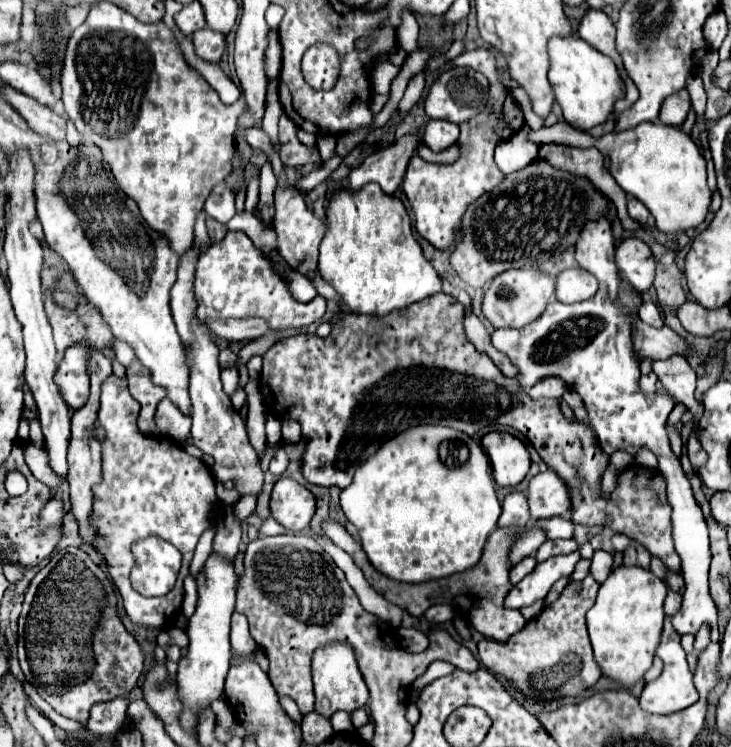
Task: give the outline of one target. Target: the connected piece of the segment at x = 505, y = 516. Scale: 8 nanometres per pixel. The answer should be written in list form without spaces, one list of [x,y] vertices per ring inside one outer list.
[[[512,492],[506,496],[502,506],[502,516],[498,520],[498,526],[526,526],[530,522],[530,510],[528,510],[528,498],[522,492]]]

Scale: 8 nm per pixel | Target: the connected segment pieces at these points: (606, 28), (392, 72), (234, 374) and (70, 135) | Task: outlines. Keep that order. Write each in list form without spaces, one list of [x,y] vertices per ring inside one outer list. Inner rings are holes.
[[[590,8],[584,14],[584,18],[580,22],[580,28],[578,28],[578,36],[582,40],[586,40],[592,48],[596,48],[598,52],[614,58],[618,68],[622,66],[622,58],[618,56],[618,52],[614,48],[614,36],[616,36],[614,24],[602,10]]]
[[[382,60],[376,64],[372,72],[372,90],[376,94],[390,94],[390,84],[398,76],[400,66],[392,64],[390,60]]]
[[[236,366],[223,369],[221,371],[221,382],[224,384],[224,392],[228,396],[232,396],[236,389],[238,388],[239,382],[239,371]]]
[[[69,119],[67,121],[67,126],[66,126],[66,140],[72,147],[81,149],[84,146],[84,142],[79,132],[76,130],[72,121],[70,121]]]

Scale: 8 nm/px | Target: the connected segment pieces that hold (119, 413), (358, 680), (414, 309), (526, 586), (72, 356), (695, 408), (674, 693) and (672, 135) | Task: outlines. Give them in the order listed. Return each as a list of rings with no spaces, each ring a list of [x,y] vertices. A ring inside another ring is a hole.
[[[110,376],[102,384],[100,412],[98,412],[98,424],[104,430],[104,440],[102,440],[102,484],[94,486],[94,510],[92,510],[92,518],[90,518],[92,528],[96,528],[96,538],[92,542],[84,542],[84,538],[80,538],[80,540],[84,546],[92,546],[102,556],[112,582],[116,584],[116,588],[122,594],[124,608],[126,608],[126,614],[132,620],[132,624],[136,624],[140,628],[162,628],[162,626],[170,624],[180,612],[180,606],[184,600],[182,582],[188,576],[188,566],[190,566],[190,560],[194,556],[200,536],[216,520],[214,508],[218,508],[220,500],[216,496],[216,482],[212,478],[210,468],[202,460],[186,454],[178,444],[174,444],[174,440],[170,440],[166,436],[142,434],[136,424],[138,412],[140,412],[140,404],[128,394],[126,380]],[[150,536],[164,538],[164,540],[172,542],[176,548],[180,548],[180,552],[182,552],[182,568],[180,568],[180,576],[178,576],[174,590],[170,590],[166,596],[158,596],[158,598],[146,598],[146,596],[138,594],[130,584],[130,572],[134,566],[130,546],[134,542],[150,538]]]
[[[334,642],[334,644],[322,646],[314,652],[312,680],[314,680],[314,694],[316,694],[314,710],[324,718],[330,718],[338,710],[354,712],[358,708],[364,708],[368,702],[368,688],[364,684],[360,668],[358,668],[356,654],[354,654],[352,646],[348,646],[344,642]]]
[[[440,292],[432,298],[414,302],[404,310],[394,310],[384,318],[358,316],[348,310],[338,310],[332,324],[332,334],[320,338],[316,334],[296,334],[276,342],[264,354],[264,366],[260,372],[260,392],[266,408],[280,420],[296,420],[302,426],[302,438],[306,440],[306,452],[302,456],[302,474],[316,486],[346,488],[360,464],[364,464],[380,446],[382,438],[394,438],[396,434],[418,424],[448,426],[468,436],[476,436],[488,426],[510,426],[520,430],[542,460],[558,472],[572,492],[572,522],[586,526],[610,526],[614,532],[626,534],[638,540],[652,556],[660,558],[670,572],[680,572],[680,556],[672,542],[672,508],[666,500],[666,482],[660,470],[632,464],[626,468],[616,490],[610,498],[600,502],[598,478],[608,464],[608,454],[600,450],[590,428],[580,422],[568,422],[560,410],[558,400],[528,400],[528,394],[514,378],[500,374],[496,364],[480,354],[464,334],[464,306],[452,296]]]
[[[576,550],[572,554],[554,556],[546,562],[536,564],[534,572],[522,578],[506,596],[508,608],[524,608],[534,604],[536,600],[544,600],[556,580],[560,580],[562,576],[570,576],[574,572],[580,558],[580,550]]]
[[[80,342],[70,346],[56,370],[56,384],[72,410],[82,408],[90,394],[88,362],[92,356],[92,346],[82,346]]]
[[[672,356],[666,360],[654,360],[652,370],[664,384],[666,392],[676,398],[676,402],[684,404],[692,414],[696,414],[696,420],[702,412],[702,406],[694,400],[694,388],[696,388],[696,374],[686,362],[684,356]]]
[[[670,618],[664,620],[664,632],[662,632],[660,644],[656,648],[656,656],[664,662],[664,670],[656,680],[652,680],[644,686],[642,696],[640,696],[640,706],[650,714],[672,714],[672,712],[678,712],[678,710],[684,710],[684,708],[696,704],[698,690],[692,684],[692,672],[686,662],[686,652],[680,646],[680,634],[676,634],[672,630]]]
[[[564,121],[531,131],[529,138],[539,145],[558,143],[581,148],[596,146],[602,156],[608,158],[608,172],[618,186],[648,206],[658,230],[662,232],[688,230],[702,224],[708,214],[712,192],[706,184],[706,160],[694,140],[676,126],[664,126],[662,122],[642,122],[630,130],[592,138]]]

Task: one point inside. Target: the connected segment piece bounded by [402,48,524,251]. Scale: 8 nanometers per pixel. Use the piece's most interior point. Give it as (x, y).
(439, 194)

